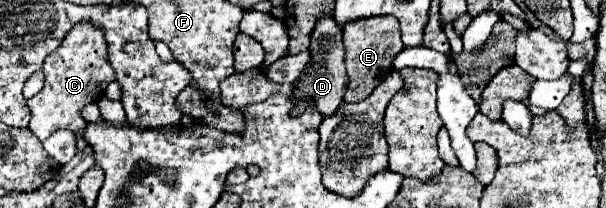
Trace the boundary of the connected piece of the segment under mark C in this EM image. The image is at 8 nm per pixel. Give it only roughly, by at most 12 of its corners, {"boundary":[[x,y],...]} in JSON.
{"boundary":[[88,22],[44,60],[28,128],[88,148],[82,108],[114,80],[106,42]]}

